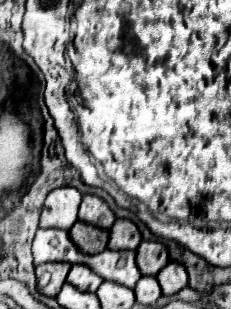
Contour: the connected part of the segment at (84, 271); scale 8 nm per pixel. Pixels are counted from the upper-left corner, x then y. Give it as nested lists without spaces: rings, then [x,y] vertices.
[[[74,264],[68,274],[68,282],[84,292],[96,292],[104,280],[100,280],[100,276],[96,276],[96,272],[86,264]]]

